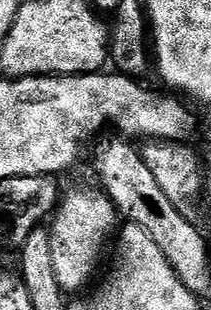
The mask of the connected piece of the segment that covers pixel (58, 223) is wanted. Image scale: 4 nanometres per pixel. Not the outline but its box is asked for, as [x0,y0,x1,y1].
[50,188,118,294]

